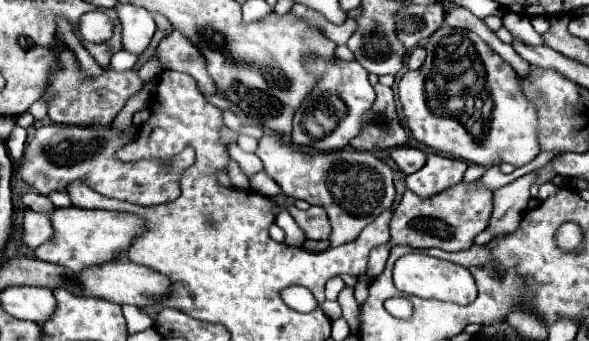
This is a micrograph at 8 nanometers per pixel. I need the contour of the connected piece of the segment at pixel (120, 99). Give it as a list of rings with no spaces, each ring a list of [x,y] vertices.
[[[61,47],[61,59],[59,69],[53,73],[51,83],[47,89],[55,93],[55,97],[49,101],[49,119],[53,123],[61,125],[109,125],[117,113],[123,109],[125,101],[135,95],[143,87],[143,81],[139,79],[137,71],[123,71],[117,73],[113,69],[105,69],[99,77],[85,77],[81,73],[81,67],[73,55],[71,49]]]

